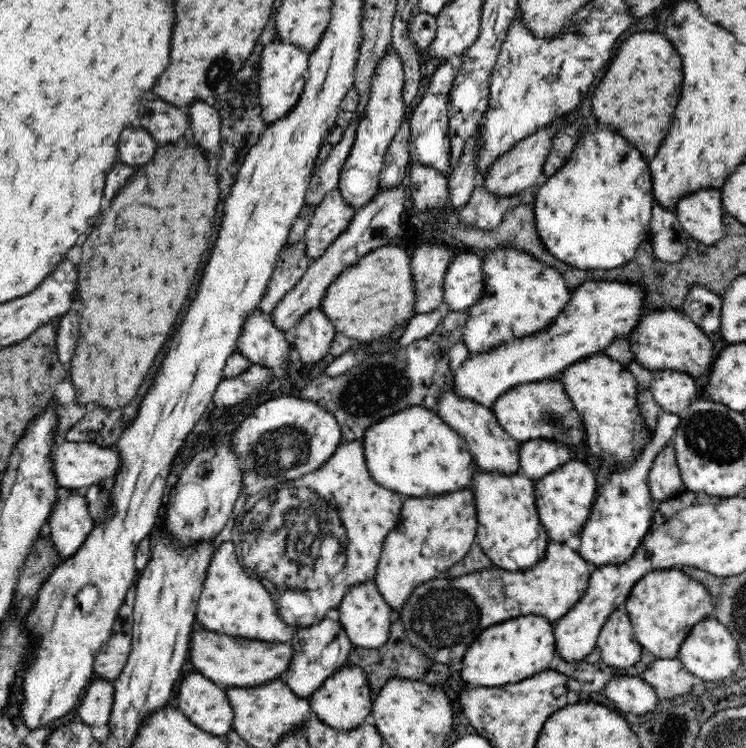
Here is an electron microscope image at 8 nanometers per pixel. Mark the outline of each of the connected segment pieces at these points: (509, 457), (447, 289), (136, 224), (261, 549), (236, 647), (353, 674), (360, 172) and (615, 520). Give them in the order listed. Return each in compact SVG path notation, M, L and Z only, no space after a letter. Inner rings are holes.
M450 388L438 398L435 412L447 425L450 425L450 428L466 439L467 448L477 468L476 472L478 472L478 468L482 472L500 472L500 474L508 474L508 476L518 472L520 466L518 466L516 452L518 452L521 442L513 439L500 426L491 408L482 406L469 398L464 399L454 393L454 388Z
M478 251L455 256L444 278L444 310L460 312L478 302L482 298L484 280L483 260Z
M183 135L178 142L169 143L166 145L159 145L154 153L154 158L145 165L137 167L135 173L132 175L130 184L118 192L118 196L112 200L112 206L108 210L102 212L102 220L98 224L98 234L96 234L96 240L86 240L84 242L84 256L82 256L82 262L80 262L80 270L78 273L78 288L80 288L80 300L82 300L82 310L80 310L80 338L78 338L78 346L76 346L76 352L74 352L74 358L71 358L71 366L68 372L68 380L74 385L76 389L76 400L78 404L84 404L89 406L90 404L97 404L102 406L106 410L112 410L112 408L122 408L122 406L128 406L136 399L136 394L140 390L140 384L144 382L158 350L166 344L168 336L172 334L174 330L174 324L178 320L178 316L182 314L182 308L186 304L186 298L188 298L188 290L198 274L198 268L200 268L200 262L202 262L202 256L208 248L208 236L212 236L212 206L210 204L218 204L221 200L218 200L218 194L220 194L219 179L216 180L216 176L210 174L210 168L208 168L208 160L205 152L199 147L198 144L192 145L193 139L191 136Z
M362 440L342 442L318 470L294 479L276 491L265 488L258 494L248 495L244 513L234 519L230 541L234 544L238 562L260 579L272 597L276 596L274 584L282 589L314 590L308 598L317 623L324 619L328 610L337 608L343 594L352 585L374 581L384 540L400 520L402 502L400 494L378 486L370 478L364 462ZM324 498L338 504L338 510L334 510Z
M204 628L190 635L189 647L189 658L198 668L198 672L225 688L258 686L270 682L271 679L281 679L294 656L290 642L274 644L274 642L216 634Z
M345 665L324 680L324 684L310 696L309 703L312 715L324 724L338 731L348 731L356 729L371 714L373 699L366 673L359 666Z
M394 49L380 58L372 74L370 96L364 109L361 121L355 132L352 150L340 169L337 188L343 200L351 204L356 210L367 205L380 189L379 174L382 170L385 154L392 142L400 123L409 111L403 99L404 69L401 58Z
M667 413L660 416L653 437L634 460L634 464L624 471L610 474L609 481L601 486L588 520L579 535L580 550L578 553L585 561L592 562L596 567L616 566L634 556L636 548L642 544L646 534L649 534L648 530L652 526L652 516L654 516L657 505L649 489L650 466L659 448L664 448L667 443L670 443L679 424L679 414Z

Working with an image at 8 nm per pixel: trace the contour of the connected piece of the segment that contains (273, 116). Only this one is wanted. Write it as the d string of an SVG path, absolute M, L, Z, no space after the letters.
M276 36L264 47L259 64L259 97L262 105L260 112L266 126L281 119L293 106L297 105L304 90L309 66L309 53L306 50Z

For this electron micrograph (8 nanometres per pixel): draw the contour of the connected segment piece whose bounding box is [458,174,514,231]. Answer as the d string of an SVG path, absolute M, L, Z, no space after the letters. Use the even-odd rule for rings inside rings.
M478 174L475 178L475 187L462 208L458 209L458 221L466 225L476 225L484 231L494 231L507 215L510 215L514 208L512 197L498 197L484 185L483 176Z

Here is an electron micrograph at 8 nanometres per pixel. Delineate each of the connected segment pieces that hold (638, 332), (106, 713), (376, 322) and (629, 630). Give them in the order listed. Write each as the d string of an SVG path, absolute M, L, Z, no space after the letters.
M659 308L647 312L640 325L636 326L634 334L628 338L635 360L649 371L676 370L700 378L708 376L717 353L714 352L714 340L710 340L710 336L682 310Z
M95 677L87 686L84 698L76 706L81 721L88 726L107 724L114 702L112 680Z
M394 243L366 254L360 261L338 276L326 290L320 310L336 326L337 333L354 342L376 342L392 330L406 326L415 316L416 288L410 258L404 248Z
M619 605L606 620L597 638L601 659L612 668L630 668L640 662L643 646L636 640L627 609Z

